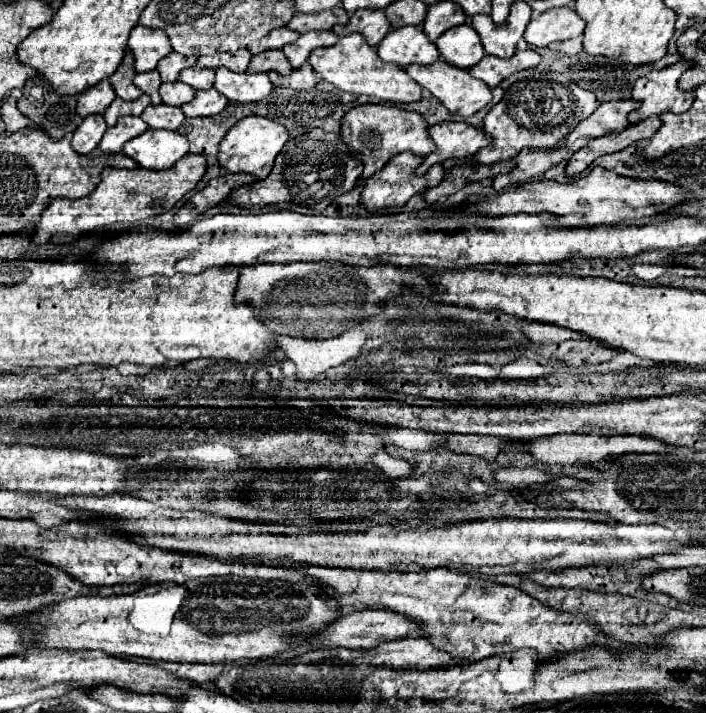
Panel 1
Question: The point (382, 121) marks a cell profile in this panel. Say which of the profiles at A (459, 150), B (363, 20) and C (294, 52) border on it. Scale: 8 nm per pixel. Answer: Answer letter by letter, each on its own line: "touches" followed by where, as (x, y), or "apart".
A: touches (433, 142)
B: apart
C: apart

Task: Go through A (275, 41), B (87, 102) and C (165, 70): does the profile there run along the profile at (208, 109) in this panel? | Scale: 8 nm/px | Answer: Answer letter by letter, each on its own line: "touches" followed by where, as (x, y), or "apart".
A: apart
B: apart
C: apart

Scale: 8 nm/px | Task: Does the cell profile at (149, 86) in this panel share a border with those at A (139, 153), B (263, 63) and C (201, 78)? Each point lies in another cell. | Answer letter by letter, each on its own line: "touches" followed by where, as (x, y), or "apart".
A: apart
B: apart
C: apart

